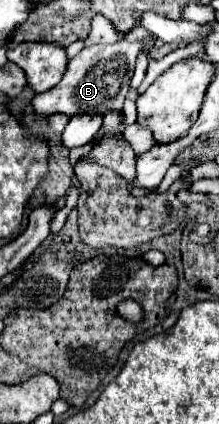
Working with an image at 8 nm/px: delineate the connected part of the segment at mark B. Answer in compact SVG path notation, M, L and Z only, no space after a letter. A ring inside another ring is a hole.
M118 40L116 44L96 44L96 46L86 46L82 48L80 54L76 54L68 66L62 82L54 86L48 92L36 94L32 100L32 106L38 114L50 116L56 112L64 112L68 116L78 114L78 112L88 112L88 114L106 114L112 110L122 110L122 104L126 100L126 92L130 88L130 78L134 74L134 66L138 60L138 54L142 50L148 50L148 60L162 60L166 54L170 54L176 48L186 46L188 42L176 40L176 42L166 42L162 46L156 46L156 40L148 46L144 40L138 42L126 42Z

